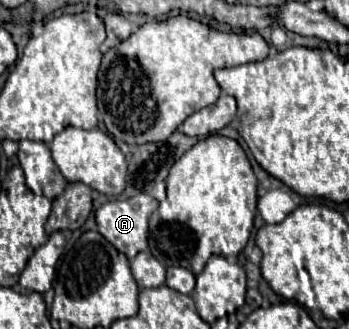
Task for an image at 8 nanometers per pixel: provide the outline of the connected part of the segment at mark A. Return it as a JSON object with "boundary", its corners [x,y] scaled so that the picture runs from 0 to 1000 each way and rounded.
{"boundary":[[[415,584],[364,608],[318,608],[272,644],[278,693],[375,790],[393,766],[421,760],[421,669],[450,626],[456,614]]]}

